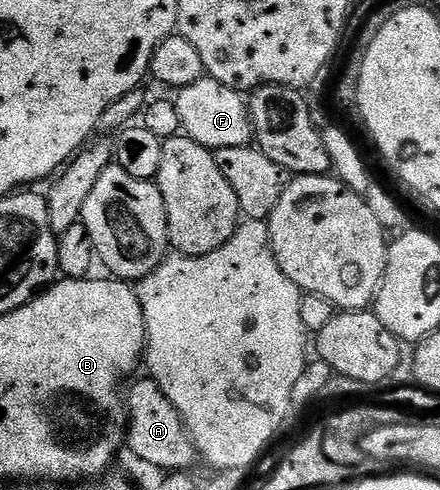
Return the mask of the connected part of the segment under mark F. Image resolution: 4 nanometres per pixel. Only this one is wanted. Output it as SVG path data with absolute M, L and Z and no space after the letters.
M205 76L194 84L179 87L177 94L180 95L175 95L174 101L181 131L207 150L215 152L222 148L246 146L253 141L252 117L241 91L221 86L218 80Z

